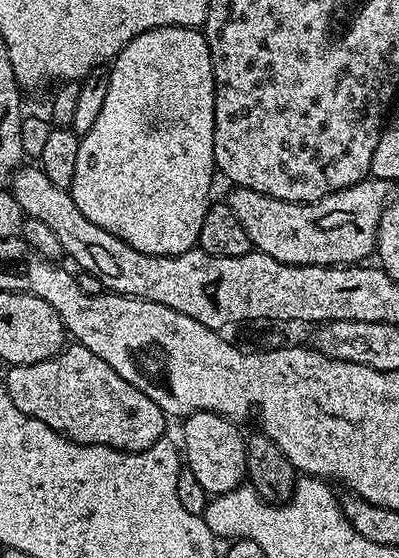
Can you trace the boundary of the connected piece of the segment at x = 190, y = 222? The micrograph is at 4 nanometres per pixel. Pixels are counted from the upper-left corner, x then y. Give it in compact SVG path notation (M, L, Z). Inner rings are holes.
M160 27L151 29L139 37L135 37L124 47L109 67L109 88L107 101L103 101L103 110L95 125L91 125L88 133L81 136L79 158L75 160L75 181L71 194L75 205L79 205L79 213L87 217L87 221L95 221L99 229L107 229L107 233L115 233L131 249L139 249L139 253L152 255L178 255L187 253L197 247L199 229L203 229L203 217L207 217L207 209L211 202L209 190L213 187L215 164L213 162L213 110L217 90L213 84L213 66L211 53L205 40L204 30L195 27Z

